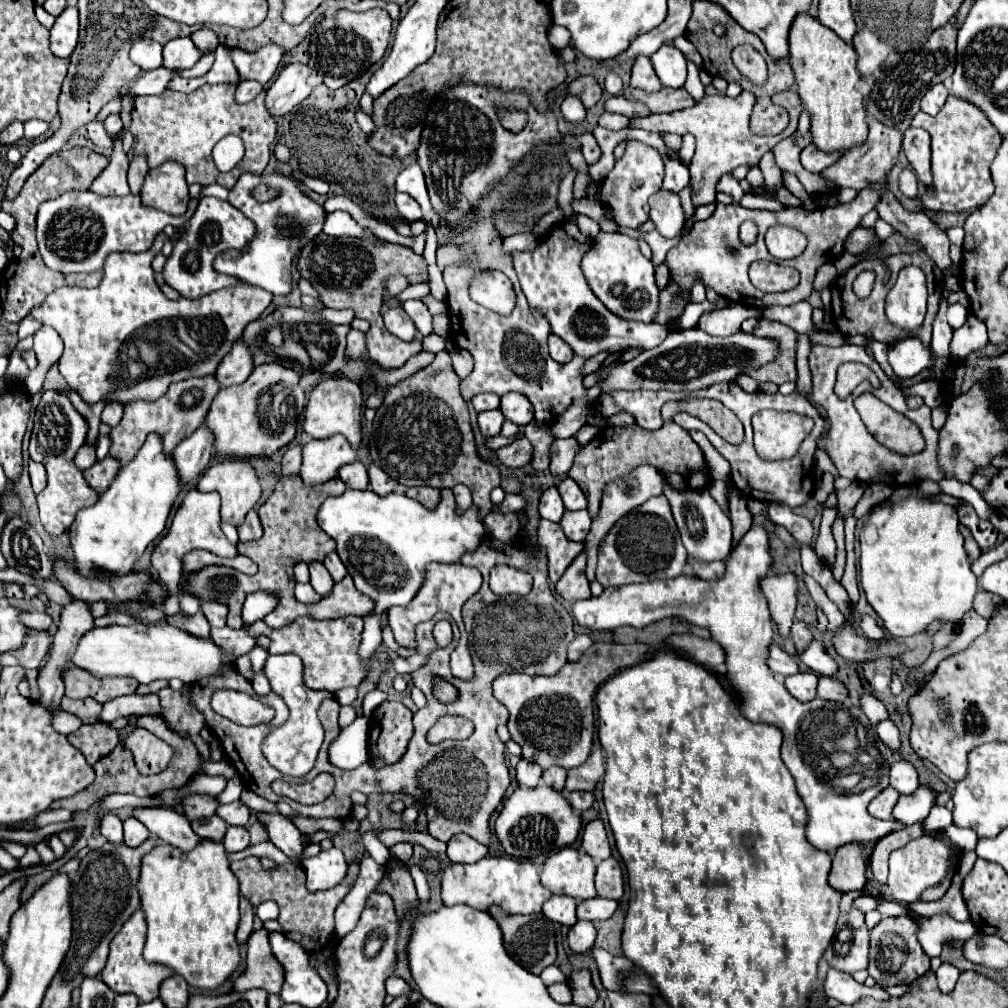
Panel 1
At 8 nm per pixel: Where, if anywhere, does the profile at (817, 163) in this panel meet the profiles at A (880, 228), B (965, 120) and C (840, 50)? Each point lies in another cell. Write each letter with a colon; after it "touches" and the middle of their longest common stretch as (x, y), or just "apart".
A: apart
B: apart
C: touches (824, 151)

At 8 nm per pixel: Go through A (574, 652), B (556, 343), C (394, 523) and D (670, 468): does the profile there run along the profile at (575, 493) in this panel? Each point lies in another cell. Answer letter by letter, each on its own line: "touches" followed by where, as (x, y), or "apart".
A: apart
B: apart
C: apart
D: touches (580, 488)

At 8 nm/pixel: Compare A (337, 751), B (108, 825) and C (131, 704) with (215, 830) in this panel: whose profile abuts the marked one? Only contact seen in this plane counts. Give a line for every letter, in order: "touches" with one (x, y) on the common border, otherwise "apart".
A: apart
B: apart
C: apart

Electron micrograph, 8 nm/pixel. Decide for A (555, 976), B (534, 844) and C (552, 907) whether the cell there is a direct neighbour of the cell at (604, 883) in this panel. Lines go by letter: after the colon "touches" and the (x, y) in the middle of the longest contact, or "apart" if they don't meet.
A: apart
B: apart
C: apart

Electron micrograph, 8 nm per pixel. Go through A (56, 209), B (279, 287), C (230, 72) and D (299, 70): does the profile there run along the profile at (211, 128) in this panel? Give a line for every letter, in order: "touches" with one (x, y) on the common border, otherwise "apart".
A: touches (217, 183)
B: touches (242, 173)
C: touches (219, 82)
D: touches (264, 103)

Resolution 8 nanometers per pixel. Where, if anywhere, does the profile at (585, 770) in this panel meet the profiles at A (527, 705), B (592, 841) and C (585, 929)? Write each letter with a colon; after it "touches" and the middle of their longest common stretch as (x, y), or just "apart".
A: touches (580, 763)
B: apart
C: apart

